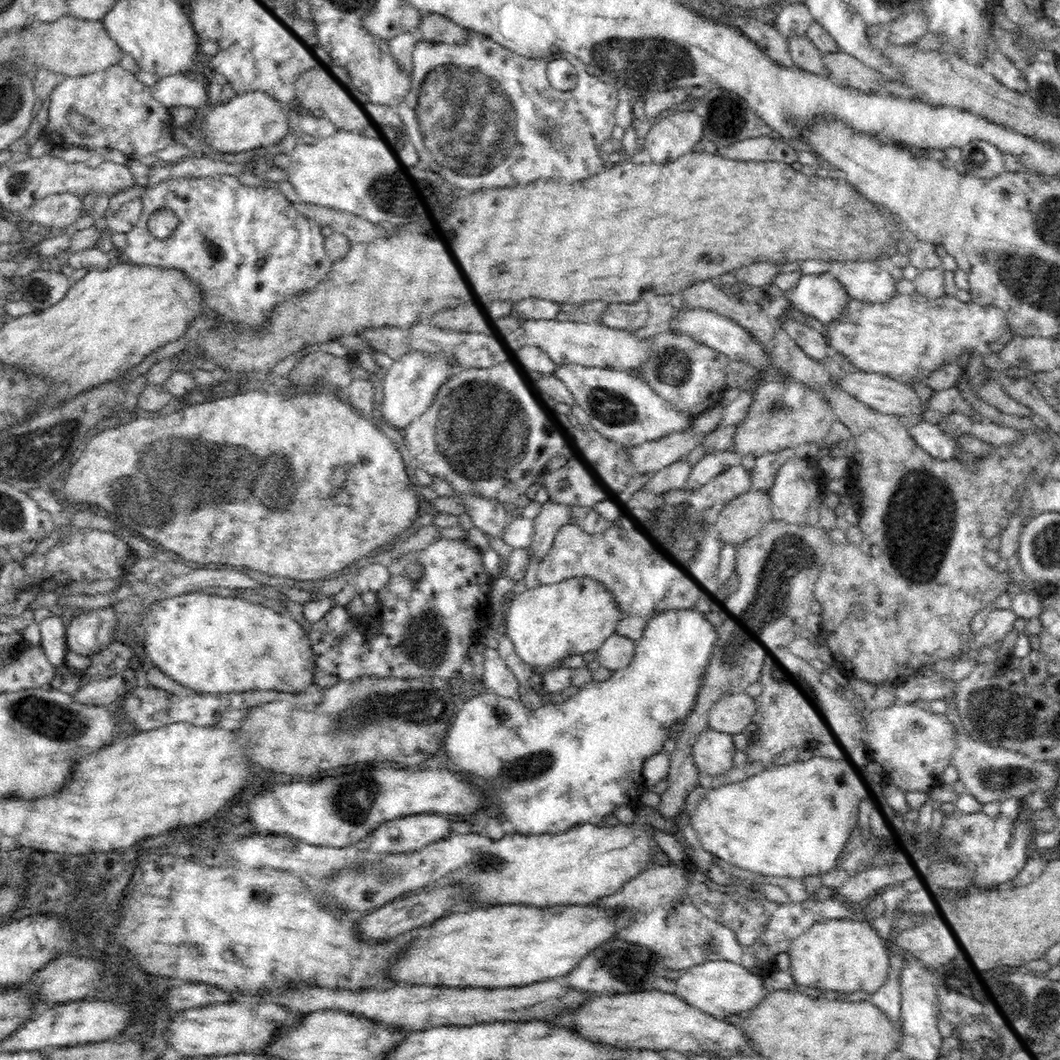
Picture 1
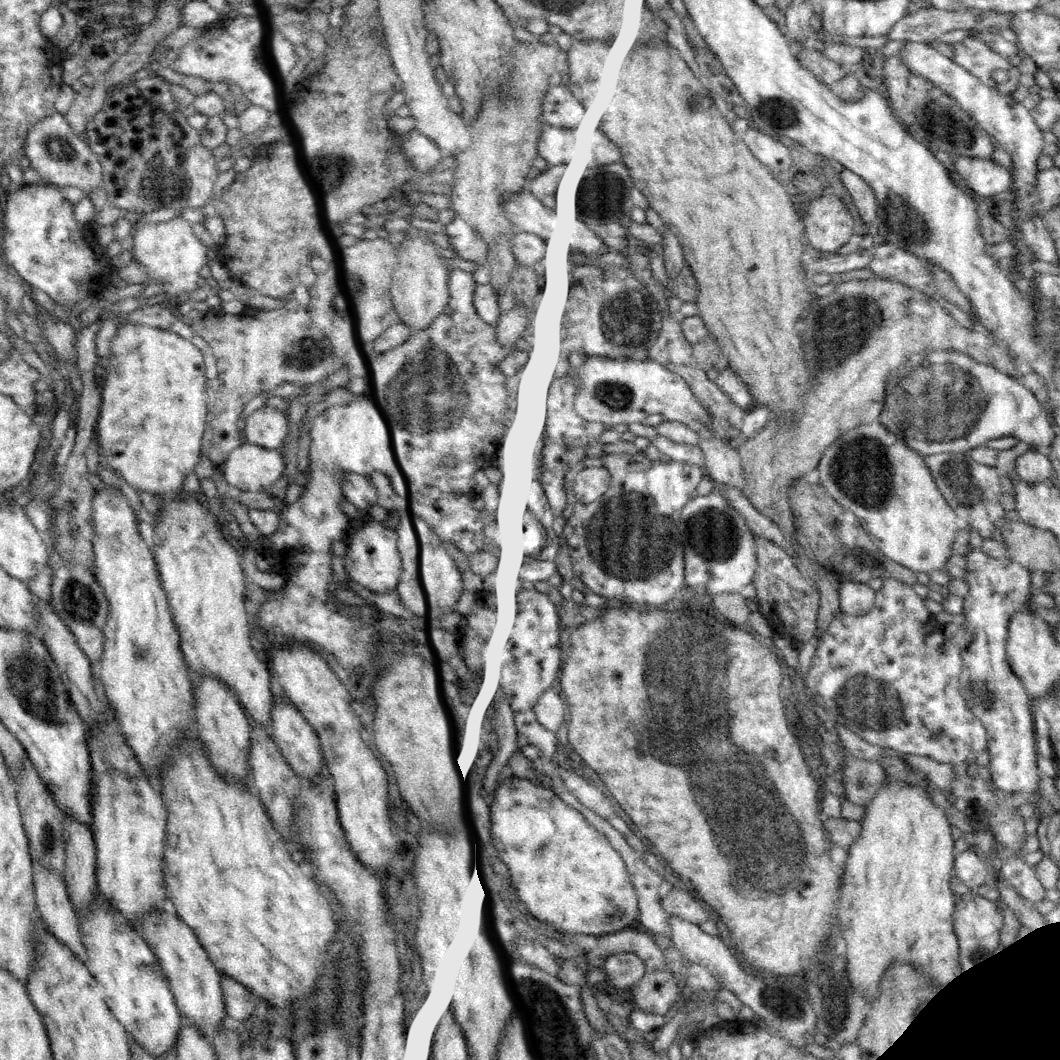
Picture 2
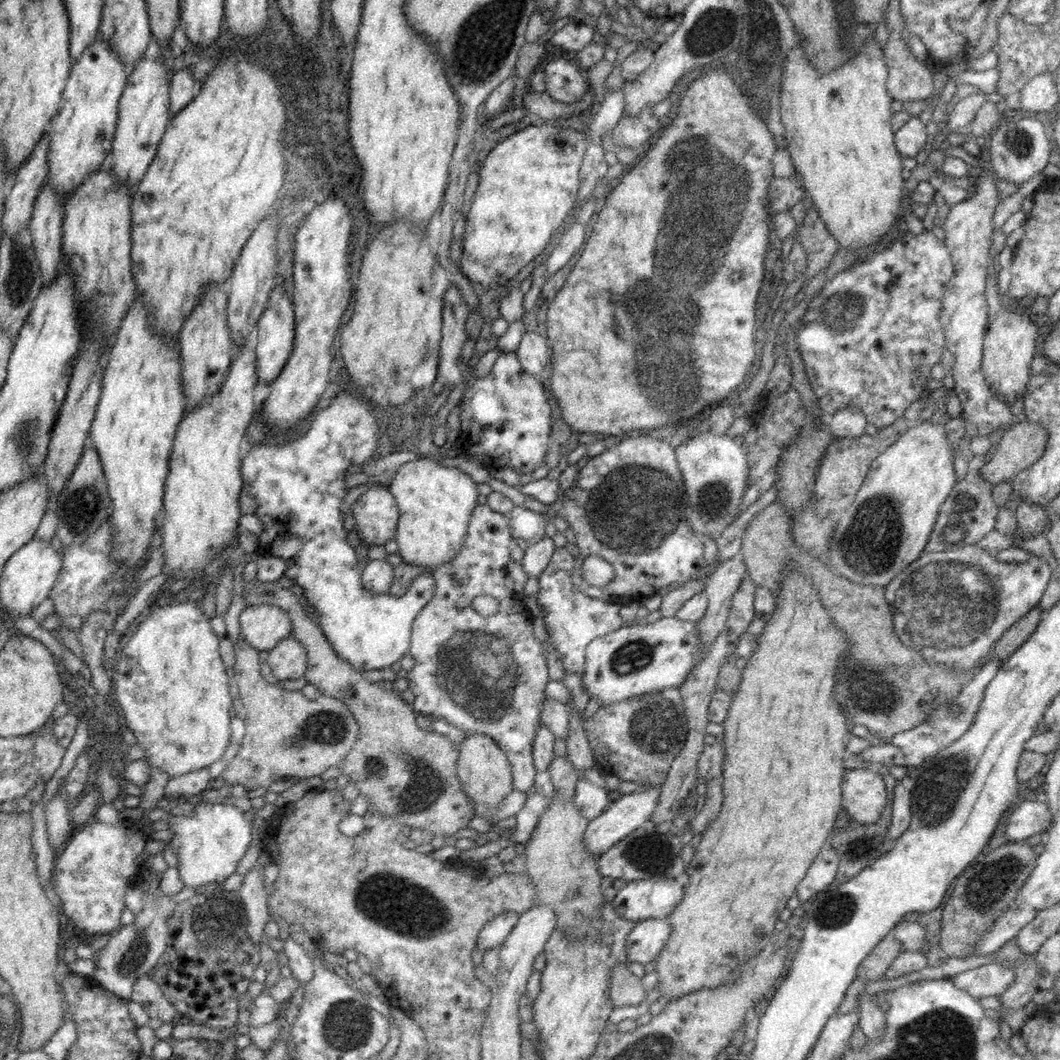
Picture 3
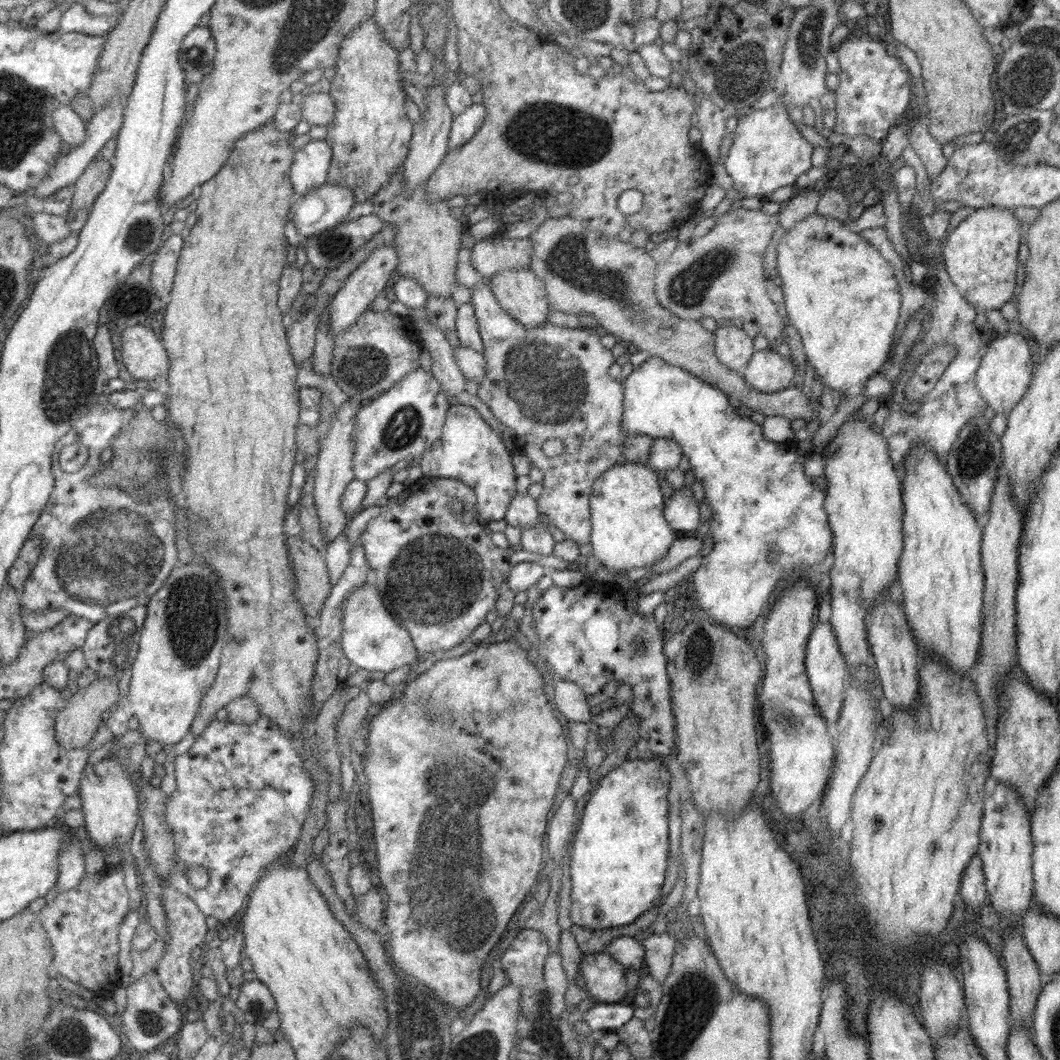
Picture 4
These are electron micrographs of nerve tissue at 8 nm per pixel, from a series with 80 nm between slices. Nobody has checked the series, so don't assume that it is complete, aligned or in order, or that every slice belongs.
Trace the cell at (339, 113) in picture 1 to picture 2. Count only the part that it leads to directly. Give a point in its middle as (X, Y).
(1036, 550)

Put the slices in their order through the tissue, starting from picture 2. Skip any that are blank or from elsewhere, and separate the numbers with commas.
2, 3, 4, 1

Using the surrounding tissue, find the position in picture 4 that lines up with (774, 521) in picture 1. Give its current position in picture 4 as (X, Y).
(533, 277)

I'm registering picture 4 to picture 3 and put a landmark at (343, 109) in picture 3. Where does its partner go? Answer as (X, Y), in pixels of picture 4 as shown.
(814, 893)

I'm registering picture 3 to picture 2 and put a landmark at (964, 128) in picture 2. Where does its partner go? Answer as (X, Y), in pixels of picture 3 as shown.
(1009, 870)

